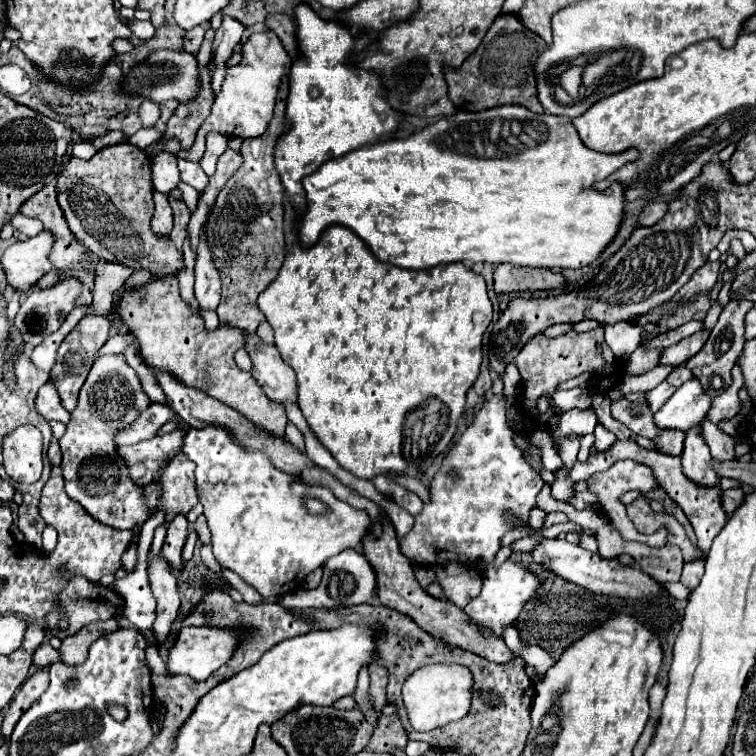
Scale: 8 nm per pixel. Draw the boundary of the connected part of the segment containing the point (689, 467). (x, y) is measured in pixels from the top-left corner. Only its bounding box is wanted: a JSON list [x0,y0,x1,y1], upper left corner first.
[682,427,718,487]

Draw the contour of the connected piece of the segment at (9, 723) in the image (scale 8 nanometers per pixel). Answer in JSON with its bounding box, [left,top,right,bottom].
[2,669,48,737]

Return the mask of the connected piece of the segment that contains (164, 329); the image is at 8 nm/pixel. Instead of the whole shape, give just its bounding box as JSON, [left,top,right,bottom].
[120,275,288,439]

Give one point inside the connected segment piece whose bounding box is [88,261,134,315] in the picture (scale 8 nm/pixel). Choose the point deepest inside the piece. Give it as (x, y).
(109, 276)

